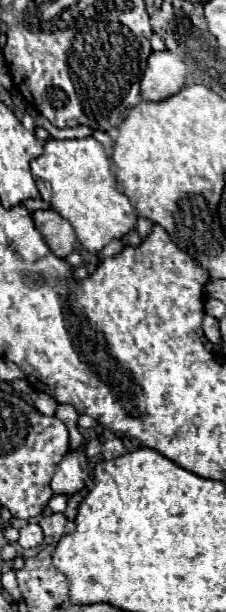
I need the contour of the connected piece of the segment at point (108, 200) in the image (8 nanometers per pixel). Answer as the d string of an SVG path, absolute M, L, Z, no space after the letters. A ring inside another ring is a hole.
M92 136L80 140L50 140L44 144L42 156L30 162L40 196L66 218L82 248L90 254L100 254L114 238L122 238L136 228L136 210L128 198L118 192L116 180L110 172L110 160L100 142Z

